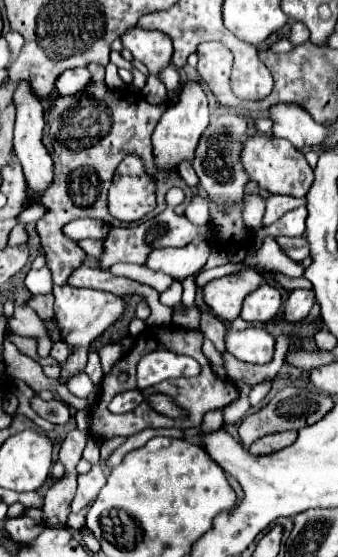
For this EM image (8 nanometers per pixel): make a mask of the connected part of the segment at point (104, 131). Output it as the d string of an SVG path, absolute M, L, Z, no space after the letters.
M91 63L89 69L93 71L95 81L85 93L73 97L59 95L45 111L43 143L55 161L55 181L41 199L33 201L49 207L49 213L37 221L37 231L41 235L41 245L47 255L47 267L53 273L55 285L65 285L69 275L87 259L87 253L79 247L79 243L65 237L63 227L69 221L81 217L101 219L105 223L117 225L117 221L107 211L109 181L127 153L141 157L145 169L153 169L151 133L169 107L169 103L147 103L139 93L135 95L129 91L111 91L103 81L105 67Z

